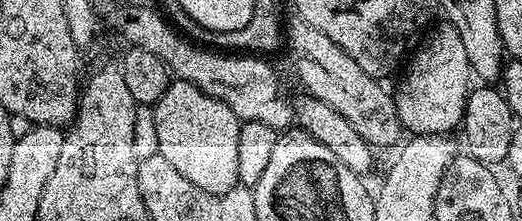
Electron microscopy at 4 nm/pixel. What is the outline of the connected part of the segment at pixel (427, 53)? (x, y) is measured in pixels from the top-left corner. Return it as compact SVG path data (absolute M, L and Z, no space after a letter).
M435 24L434 32L411 54L411 61L393 96L401 126L414 135L448 135L452 129L457 130L464 119L465 101L472 85L469 57L458 31L452 24L441 24Z

